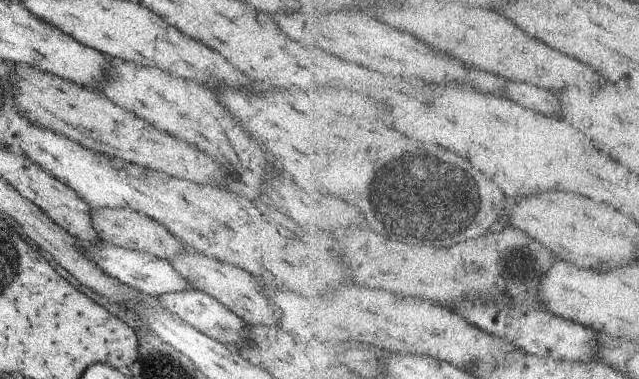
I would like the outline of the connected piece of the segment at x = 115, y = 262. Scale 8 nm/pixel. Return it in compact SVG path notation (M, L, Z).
M104 243L92 247L92 245L85 246L84 251L92 255L92 259L96 265L106 274L110 275L119 282L126 284L128 287L133 287L136 291L147 293L151 297L157 297L162 294L169 294L174 292L182 292L184 289L192 291L192 287L181 276L178 270L175 270L167 260L156 258L152 254L137 252L134 250L127 250L123 247L112 246Z

